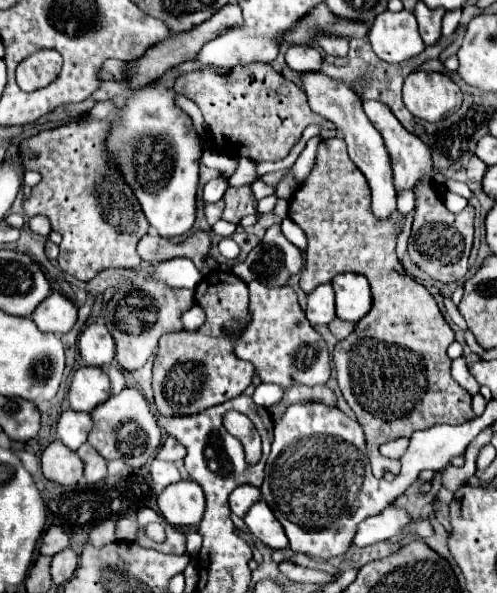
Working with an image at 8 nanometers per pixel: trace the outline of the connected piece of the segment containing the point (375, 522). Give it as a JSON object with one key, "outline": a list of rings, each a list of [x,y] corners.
{"outline":[[[388,506],[382,514],[366,518],[358,524],[352,546],[370,546],[376,544],[380,540],[388,540],[388,538],[396,538],[402,534],[402,530],[408,526],[410,516],[406,514],[404,508],[396,508],[396,506]]]}

